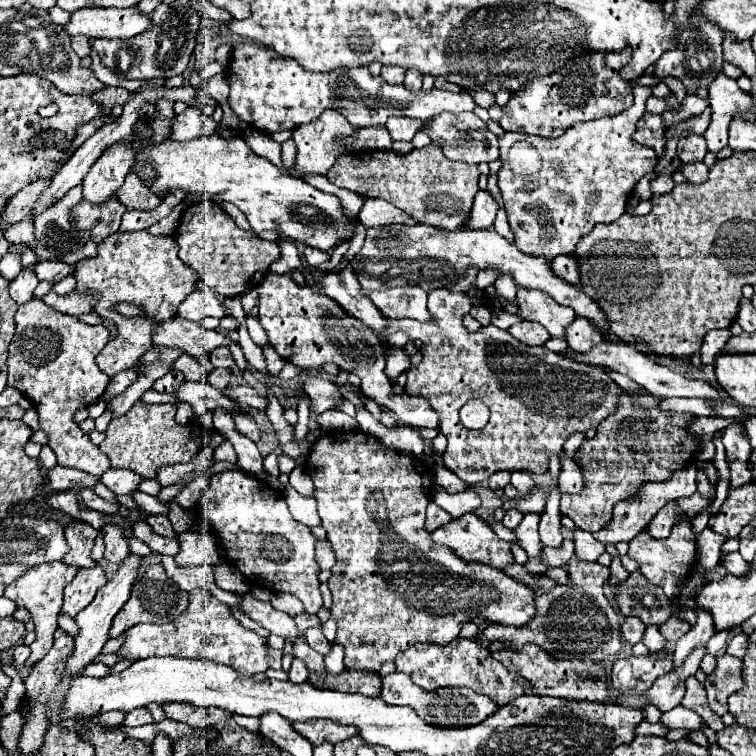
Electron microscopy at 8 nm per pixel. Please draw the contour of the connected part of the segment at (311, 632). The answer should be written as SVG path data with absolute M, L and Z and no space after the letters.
M320 627L306 629L304 637L306 637L306 643L308 643L308 645L310 645L314 651L324 653L324 655L330 651L330 643L328 643L328 639L324 637L324 633L322 633L322 629L320 629Z

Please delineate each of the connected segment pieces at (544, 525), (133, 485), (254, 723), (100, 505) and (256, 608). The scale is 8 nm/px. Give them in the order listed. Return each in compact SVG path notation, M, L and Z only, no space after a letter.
M552 491L548 497L546 511L540 519L540 539L546 547L560 547L562 545L562 533L560 533L560 509L558 509L560 493Z
M110 467L104 475L102 475L102 483L114 491L116 495L130 495L138 489L138 483L142 479L138 477L138 473L128 471L128 469L114 469Z
M238 714L233 715L234 721L241 727L254 732L260 733L260 719L259 717L247 717Z
M78 489L78 499L80 499L88 509L106 511L106 513L118 513L118 505L100 499L92 489Z
M248 593L244 595L244 603L242 603L242 609L244 613L258 621L264 629L268 629L270 633L276 633L288 641L294 641L300 637L300 631L294 623L294 619L282 611L276 611L270 603L262 603L262 601L256 601L252 599Z

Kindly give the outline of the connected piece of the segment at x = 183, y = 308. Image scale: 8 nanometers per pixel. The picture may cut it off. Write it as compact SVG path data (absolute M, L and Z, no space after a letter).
M200 285L196 291L192 291L182 303L180 303L180 307L178 307L178 311L176 311L180 317L184 317L184 319L188 319L188 321L202 321L204 317L225 317L227 316L227 310L220 304L218 301L218 297L210 291L210 289L206 289L204 285Z

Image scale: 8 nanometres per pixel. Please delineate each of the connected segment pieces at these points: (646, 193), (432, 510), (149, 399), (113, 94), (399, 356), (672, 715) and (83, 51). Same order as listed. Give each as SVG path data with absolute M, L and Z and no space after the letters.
M652 173L650 177L642 177L642 181L638 181L638 185L636 185L636 195L640 197L640 199L650 199L652 197L652 191L650 191L650 181L656 177L656 173Z
M436 503L428 505L428 511L426 511L426 531L434 531L434 529L446 525L448 521L450 521L450 515L442 507L438 507Z
M148 389L148 391L142 395L140 401L144 401L144 403L166 403L166 401L178 403L178 399L176 399L176 397L170 397L170 393L156 393L154 389Z
M102 87L92 97L94 97L94 101L102 101L102 105L106 105L106 109L112 109L116 103L124 105L130 99L130 95L132 95L132 91L128 91L124 87Z
M388 349L386 351L386 375L390 379L396 379L406 369L410 369L410 357L404 353L404 349Z
M678 705L670 711L664 711L660 721L666 729L688 729L690 731L690 729L702 727L702 717L696 715L694 711L686 709L686 707L682 707L682 705Z
M74 37L72 39L72 49L74 49L74 53L78 55L78 57L90 57L90 53L92 53L92 45L90 45L90 39L88 37Z

